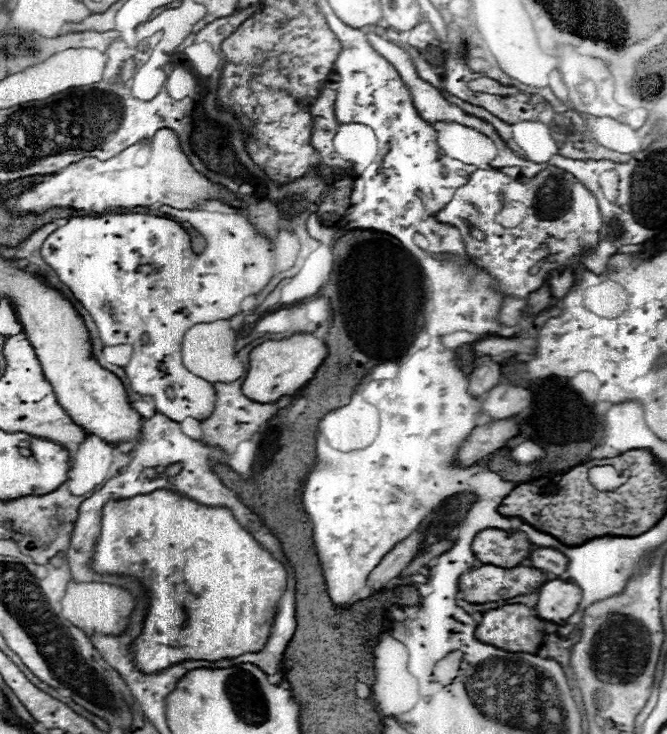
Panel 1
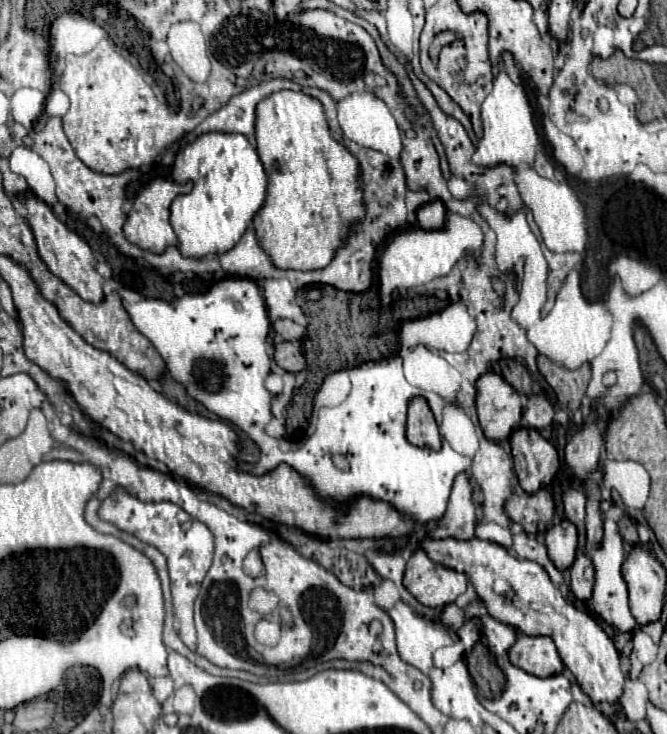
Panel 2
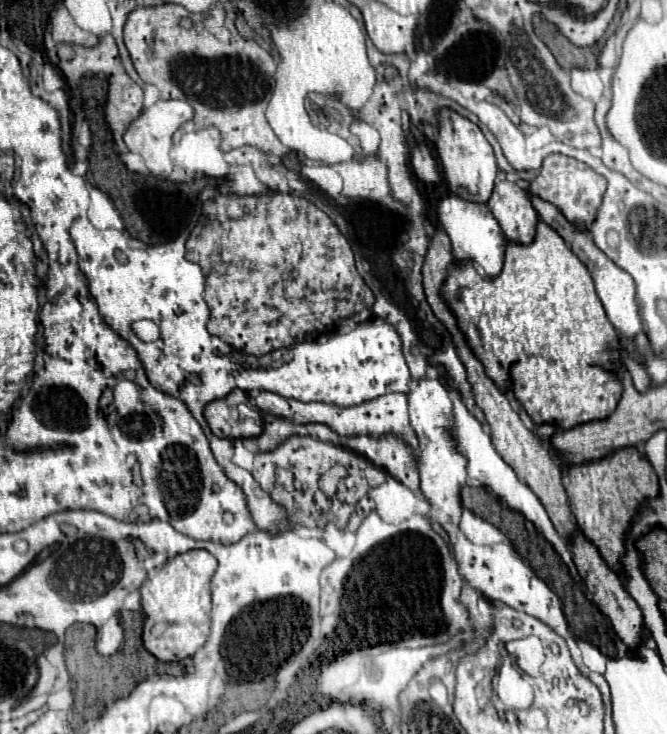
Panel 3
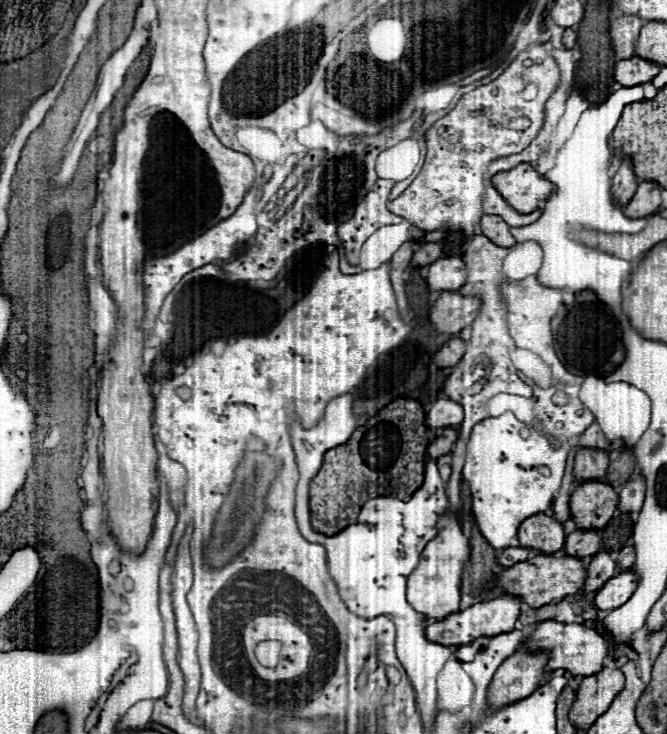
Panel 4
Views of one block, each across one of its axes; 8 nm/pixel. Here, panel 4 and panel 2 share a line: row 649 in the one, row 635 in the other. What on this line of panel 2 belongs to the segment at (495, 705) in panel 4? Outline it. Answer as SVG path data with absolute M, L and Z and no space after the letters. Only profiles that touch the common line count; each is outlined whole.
M520 634L510 648L510 662L534 676L554 676L554 672L564 670L554 642L546 636Z

